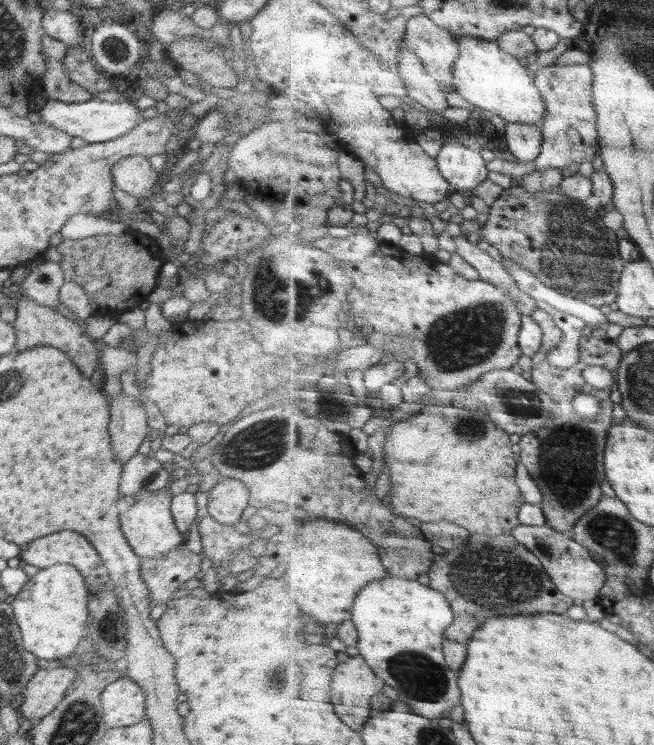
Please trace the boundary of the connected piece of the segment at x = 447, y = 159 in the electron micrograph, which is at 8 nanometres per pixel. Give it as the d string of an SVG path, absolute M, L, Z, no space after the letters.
M456 133L456 138L441 145L437 155L442 174L457 190L474 192L488 180L489 162L484 160L481 149L474 146L470 138Z

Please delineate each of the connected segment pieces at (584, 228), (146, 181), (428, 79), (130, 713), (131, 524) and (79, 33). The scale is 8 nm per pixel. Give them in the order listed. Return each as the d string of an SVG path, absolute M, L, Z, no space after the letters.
M518 185L506 189L491 207L489 220L479 233L482 238L490 242L491 246L498 248L504 258L524 265L535 272L544 284L550 284L574 298L581 298L599 307L617 302L622 273L627 264L621 253L621 239L618 238L617 231L604 224L602 214L606 214L606 211L601 211L602 202L599 196L592 194L588 200L582 203L562 193L560 188L534 192Z
M127 156L111 166L113 181L118 189L136 198L148 198L160 193L160 174L152 169L145 156Z
M407 47L402 50L399 72L409 86L409 95L412 98L431 111L442 112L450 108L441 82L432 78L420 56L410 52Z
M127 676L112 681L101 692L103 719L107 728L127 727L146 718L145 692Z
M158 489L142 498L134 499L128 507L130 510L120 511L120 527L128 545L138 556L141 558L157 557L185 545L171 514L171 498L164 490Z
M52 9L43 12L41 24L45 35L64 42L67 46L84 42L83 24L70 12L55 12Z

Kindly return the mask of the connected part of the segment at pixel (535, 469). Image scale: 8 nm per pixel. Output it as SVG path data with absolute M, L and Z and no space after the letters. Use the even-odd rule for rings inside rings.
M538 309L536 312L533 314L534 320L536 322L539 322L542 325L542 328L544 329L545 332L545 337L544 337L544 342L542 345L542 348L539 350L538 354L535 354L532 358L533 360L533 368L532 368L532 380L542 389L546 394L550 394L551 397L555 400L555 409L553 410L553 418L550 419L542 428L540 431L534 431L531 432L530 434L523 435L521 437L521 440L519 444L521 445L522 448L522 453L520 454L522 457L522 463L529 469L529 472L532 474L532 477L534 480L536 480L536 483L538 486L540 486L540 489L542 490L542 493L544 494L544 503L542 504L547 516L547 523L552 526L556 531L562 532L562 534L568 535L569 532L574 532L576 528L576 524L580 522L584 517L584 515L587 514L588 511L591 511L594 507L596 507L600 502L602 502L604 498L604 490L602 490L602 484L608 480L608 476L606 476L606 466L607 466L607 446L608 446L608 441L609 441L609 434L611 431L611 428L615 425L614 424L614 402L610 399L610 396L612 396L612 392L616 392L616 390L619 390L619 368L620 365L622 364L623 358L625 357L625 354L622 350L622 347L618 344L617 341L612 341L609 340L608 338L602 339L602 338L596 338L592 337L590 335L585 335L582 339L581 342L581 359L580 362L572 368L564 368L563 370L560 369L560 367L555 367L554 365L549 362L548 360L548 353L556 347L559 347L559 344L563 341L563 336L562 334L562 328L558 326L557 320L552 316L551 314L548 314L546 310ZM590 366L604 366L608 370L611 370L614 373L614 378L615 378L615 384L614 386L610 388L596 388L595 386L592 386L584 376L584 371L590 367ZM579 394L594 394L596 395L599 399L600 402L602 403L603 409L600 411L599 414L599 419L597 420L597 424L593 423L592 420L585 421L585 418L577 411L577 408L575 407L574 404L574 399L579 395Z

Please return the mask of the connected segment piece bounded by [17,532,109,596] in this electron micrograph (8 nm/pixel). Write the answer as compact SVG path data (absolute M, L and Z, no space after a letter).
M54 532L50 536L42 536L38 540L32 540L32 543L23 546L17 558L23 564L32 564L32 566L39 569L51 567L53 564L58 563L71 564L80 571L90 596L95 596L109 588L109 572L104 566L103 560L96 549L92 548L90 542L84 536L80 536L78 532L60 532L60 534Z

